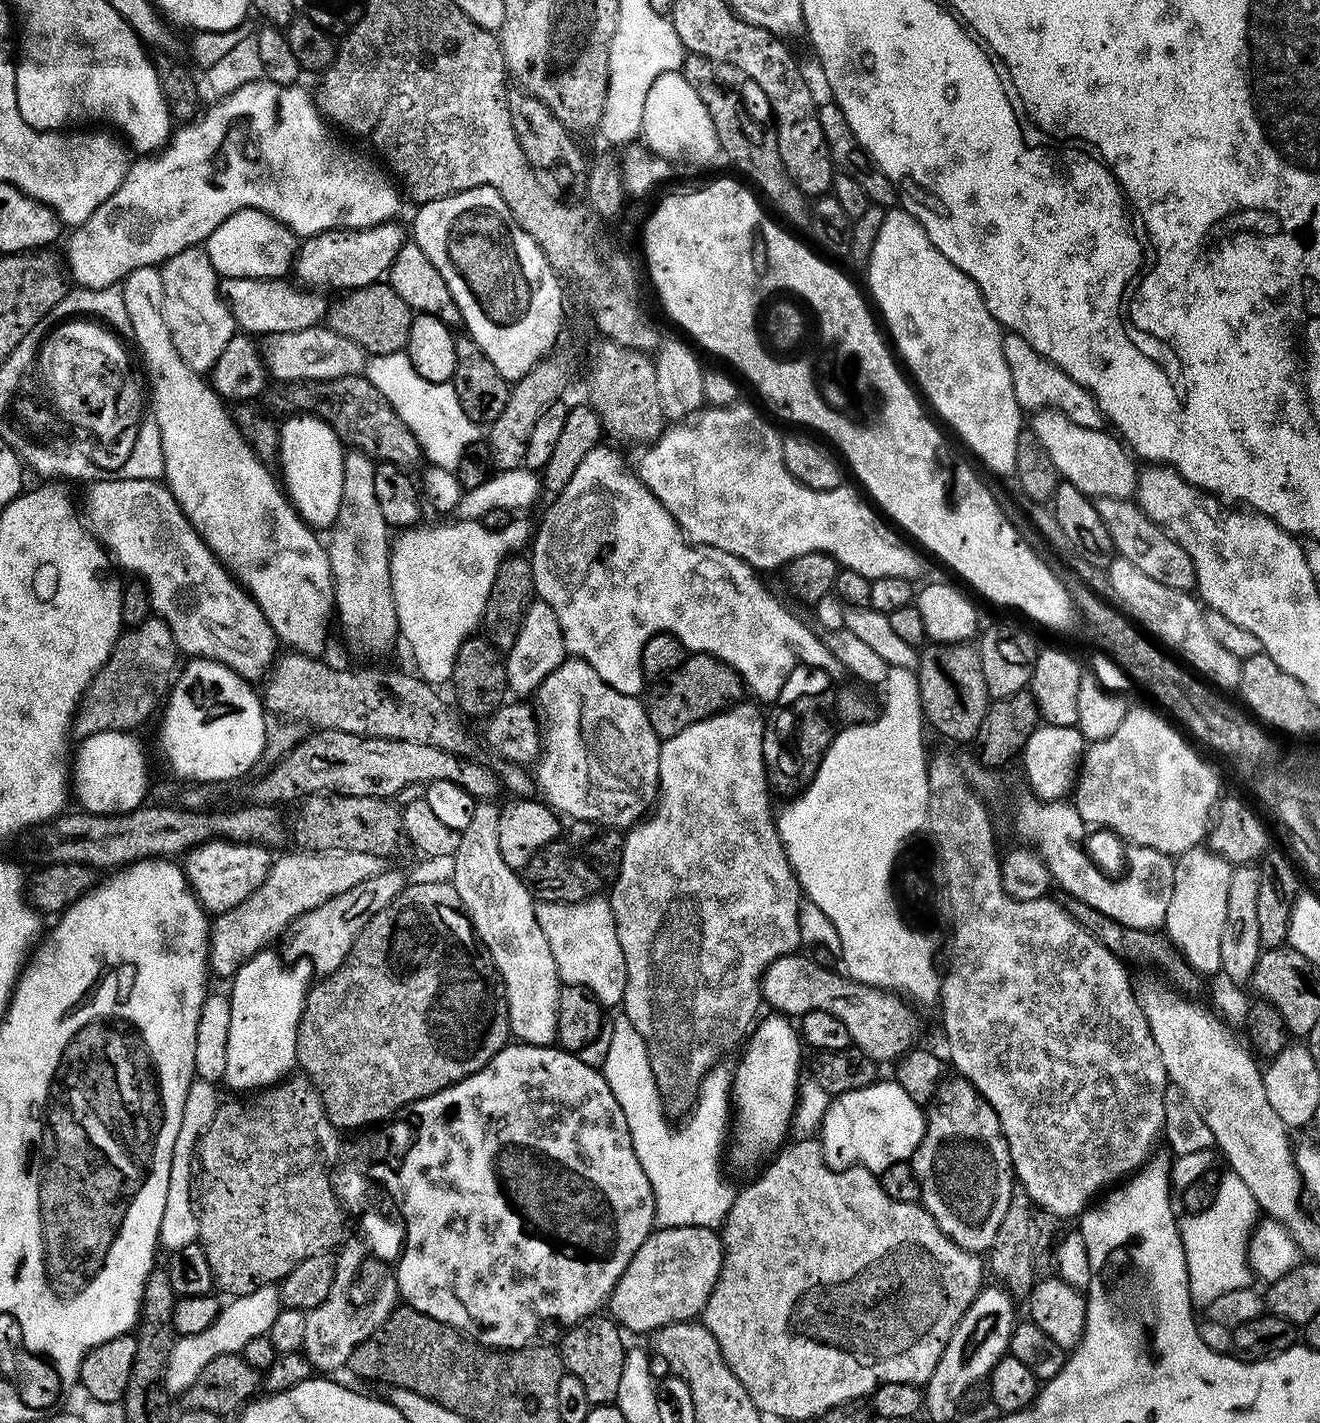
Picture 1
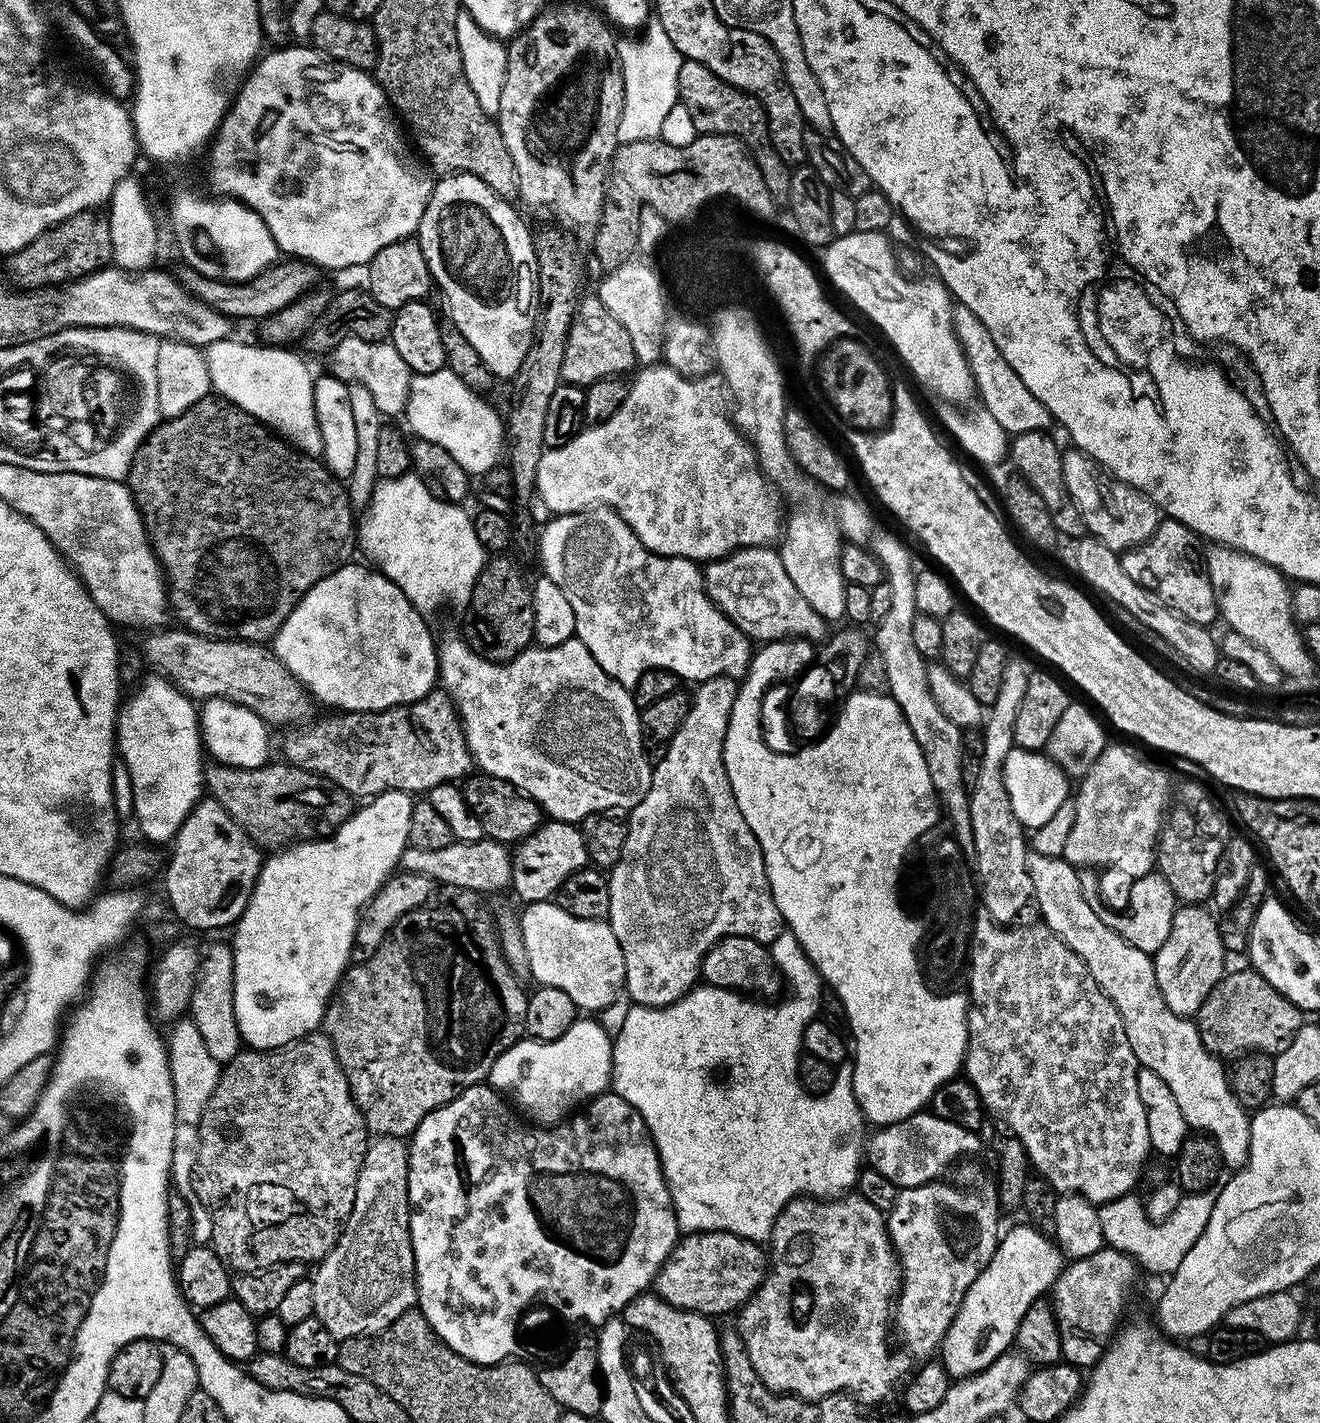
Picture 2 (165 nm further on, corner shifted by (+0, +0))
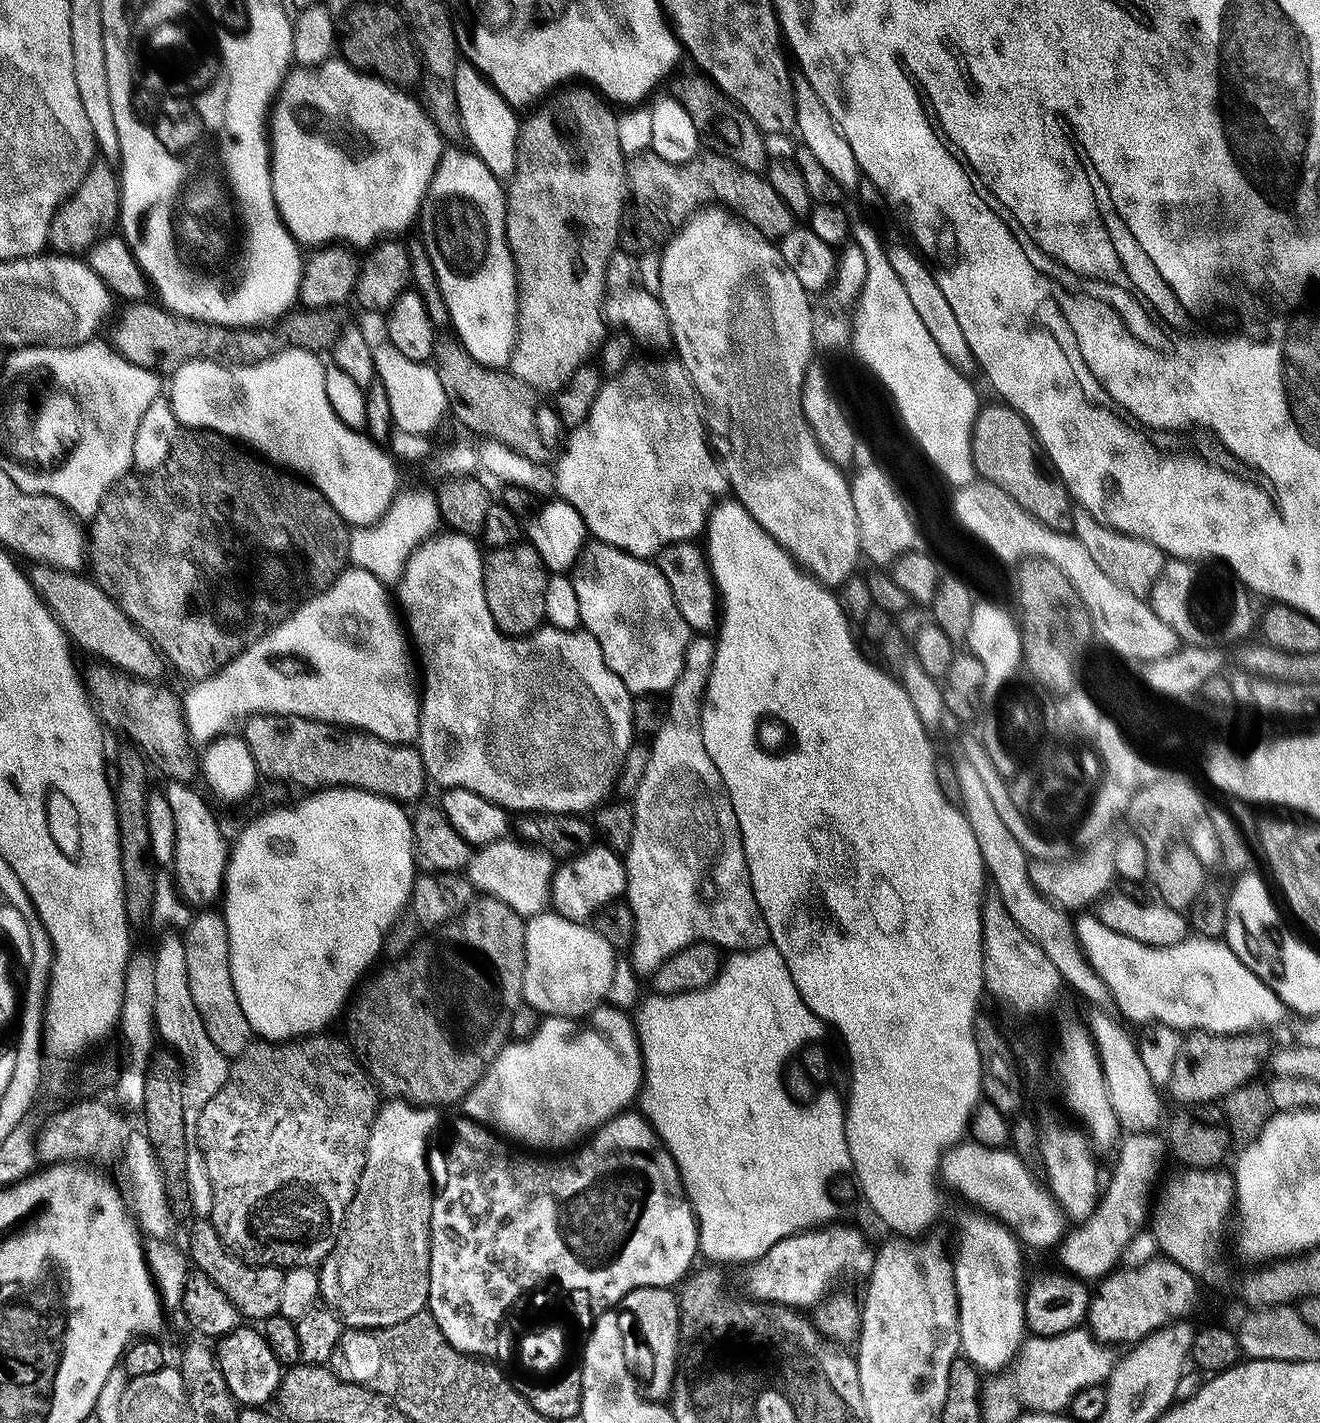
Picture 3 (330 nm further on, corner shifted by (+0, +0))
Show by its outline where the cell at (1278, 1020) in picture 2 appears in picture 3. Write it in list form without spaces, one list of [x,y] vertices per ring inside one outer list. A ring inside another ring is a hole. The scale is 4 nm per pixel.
[[[1260,1030],[1242,1032],[1238,1036],[1189,1031],[1181,1042],[1166,1090],[1182,1106],[1202,1106],[1222,1100],[1234,1089],[1249,1083],[1263,1064],[1265,1067],[1274,1044],[1264,1036],[1267,1035]]]

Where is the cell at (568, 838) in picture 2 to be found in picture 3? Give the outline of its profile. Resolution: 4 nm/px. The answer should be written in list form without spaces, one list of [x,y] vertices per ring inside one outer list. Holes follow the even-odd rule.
[[[595,844],[583,854],[569,857],[555,867],[552,876],[550,906],[556,915],[566,918],[567,921],[587,923],[600,909],[621,899],[627,891],[628,871],[624,868],[623,857],[605,844]]]

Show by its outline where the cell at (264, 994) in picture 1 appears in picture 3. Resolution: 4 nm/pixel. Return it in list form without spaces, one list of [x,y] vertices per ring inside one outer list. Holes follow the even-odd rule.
[[[325,788],[305,796],[308,797],[293,808],[276,808],[273,812],[250,821],[241,830],[236,844],[234,840],[231,845],[228,868],[224,872],[222,915],[228,927],[230,974],[234,982],[234,994],[238,994],[238,1006],[242,1006],[242,1014],[246,1014],[246,1022],[250,1022],[253,1033],[259,1039],[269,1042],[287,1042],[327,1029],[324,1027],[339,1014],[340,1007],[349,1003],[354,989],[361,983],[360,975],[375,962],[376,955],[384,952],[384,940],[408,905],[412,883],[418,875],[416,855],[412,852],[412,822],[409,813],[404,813],[397,801],[378,796],[374,792],[363,792],[361,788]]]

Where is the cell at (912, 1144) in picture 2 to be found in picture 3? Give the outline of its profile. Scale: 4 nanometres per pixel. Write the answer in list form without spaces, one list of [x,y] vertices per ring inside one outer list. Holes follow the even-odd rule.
[[[961,1142],[945,1152],[938,1176],[962,1199],[969,1200],[976,1207],[973,1209],[1005,1224],[1021,1245],[1048,1248],[1052,1244],[1053,1247],[1059,1245],[1066,1231],[1066,1217],[1056,1205],[1056,1199],[1043,1183],[1036,1184],[1033,1169],[1025,1166],[1008,1148]]]

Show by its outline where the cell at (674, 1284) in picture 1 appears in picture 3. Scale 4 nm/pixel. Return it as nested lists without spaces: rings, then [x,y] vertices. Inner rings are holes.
[[[832,1222],[827,1226],[796,1232],[774,1242],[774,1246],[770,1246],[762,1258],[751,1261],[743,1269],[744,1288],[748,1291],[745,1293],[754,1300],[808,1310],[829,1295],[833,1287],[831,1284],[843,1272],[853,1272],[860,1278],[867,1277],[872,1270],[873,1245],[868,1245],[867,1238],[858,1229],[840,1223]]]

